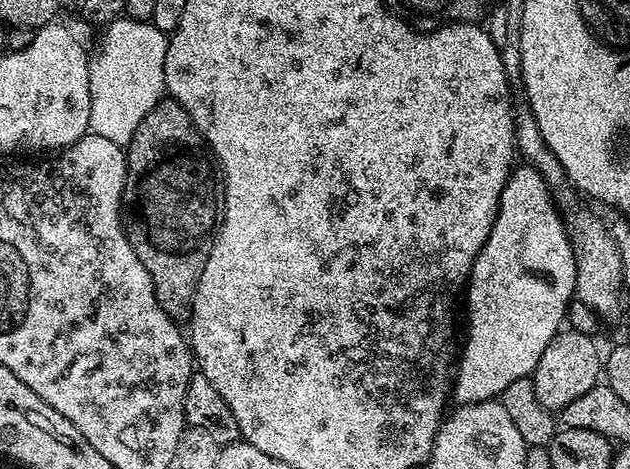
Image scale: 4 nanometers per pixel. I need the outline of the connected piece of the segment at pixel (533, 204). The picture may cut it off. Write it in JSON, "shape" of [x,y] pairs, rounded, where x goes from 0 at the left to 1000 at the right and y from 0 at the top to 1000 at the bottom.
{"shape":[[[825,350],[806,373],[806,390],[797,401],[794,412],[794,433],[787,446],[787,467],[778,486],[778,503],[771,503],[771,520],[759,537],[752,554],[749,576],[743,584],[740,603],[740,635],[743,627],[743,714],[735,714],[733,744],[727,755],[727,778],[721,789],[721,812],[717,819],[716,846],[732,866],[744,866],[754,857],[779,857],[792,851],[803,836],[810,819],[824,806],[837,806],[849,789],[854,768],[860,768],[860,751],[867,751],[867,733],[879,725],[879,716],[887,712],[897,693],[902,674],[902,652],[911,640],[914,623],[914,557],[911,554],[911,529],[908,512],[902,505],[902,484],[897,467],[886,446],[886,433],[879,420],[863,377],[856,362],[843,350]]]}

